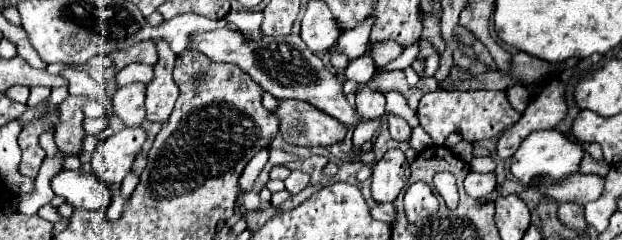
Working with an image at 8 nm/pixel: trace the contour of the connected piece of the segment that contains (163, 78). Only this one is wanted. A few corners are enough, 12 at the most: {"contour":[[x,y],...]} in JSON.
{"contour":[[156,43],[158,63],[148,83],[146,119],[164,123],[180,89],[172,79],[176,59]]}

